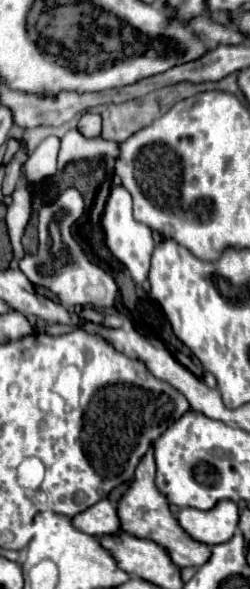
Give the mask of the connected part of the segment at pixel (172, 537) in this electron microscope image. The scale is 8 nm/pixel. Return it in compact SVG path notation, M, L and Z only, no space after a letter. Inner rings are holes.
M148 449L148 453L144 455L144 459L140 461L140 465L136 467L136 479L134 479L134 483L130 485L128 493L118 503L118 517L122 521L122 529L126 533L134 535L134 537L152 539L158 545L162 545L178 567L202 567L212 557L210 545L194 541L180 527L178 519L170 513L168 499L164 499L164 495L160 495L160 489L156 487L154 479L156 479L156 463L154 463L152 449Z

